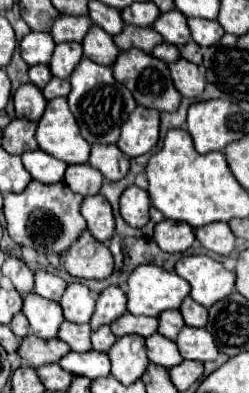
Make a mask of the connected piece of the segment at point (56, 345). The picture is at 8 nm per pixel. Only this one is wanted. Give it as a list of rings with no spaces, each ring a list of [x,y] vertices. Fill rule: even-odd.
[[[26,335],[18,347],[18,355],[34,369],[48,363],[58,363],[66,353],[70,353],[70,347],[64,341],[60,339],[44,341],[36,335]]]

